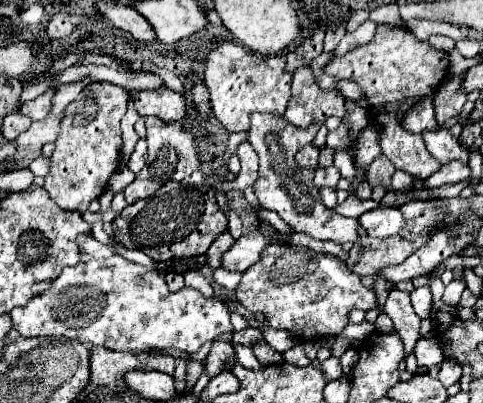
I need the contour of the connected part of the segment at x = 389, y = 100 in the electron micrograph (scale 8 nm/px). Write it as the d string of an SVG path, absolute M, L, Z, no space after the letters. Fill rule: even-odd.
M380 23L370 43L360 45L350 53L332 59L326 71L332 77L354 79L362 87L370 103L370 117L376 125L380 125L382 153L396 165L396 169L402 169L410 175L418 175L420 179L426 181L434 171L442 167L442 163L428 153L422 135L402 129L402 119L414 103L434 95L438 85L446 79L448 75L446 51L430 47L428 41L418 41L408 29L402 27L396 29L392 25Z

